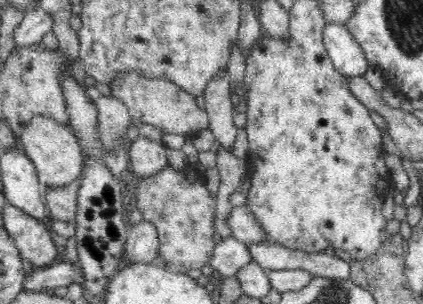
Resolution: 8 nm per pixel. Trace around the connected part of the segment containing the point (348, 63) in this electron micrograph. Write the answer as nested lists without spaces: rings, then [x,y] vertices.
[[[328,23],[322,29],[322,45],[334,68],[343,76],[363,76],[367,69],[364,53],[345,25]]]

